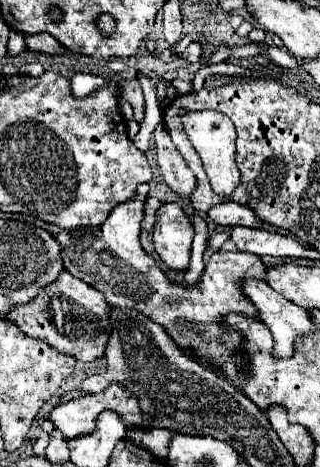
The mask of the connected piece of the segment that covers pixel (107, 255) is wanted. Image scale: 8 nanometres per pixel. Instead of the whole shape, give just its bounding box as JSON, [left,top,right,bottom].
[30,183,268,379]

